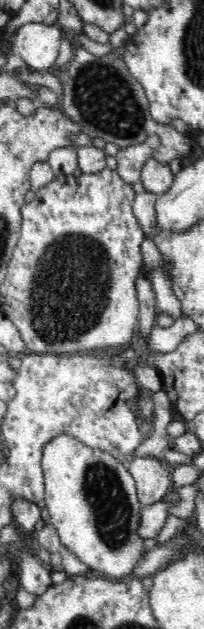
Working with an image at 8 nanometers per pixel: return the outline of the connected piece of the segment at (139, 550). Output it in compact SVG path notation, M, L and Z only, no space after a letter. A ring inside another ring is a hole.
M70 435L51 439L43 449L40 465L44 475L44 500L41 507L47 521L58 531L61 543L86 564L90 575L91 572L93 575L107 574L118 581L134 577L134 566L138 566L142 556L146 556L146 539L142 539L138 533L144 507L138 499L136 483L126 466L115 456L86 447Z

